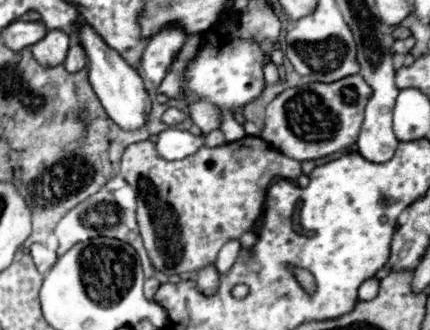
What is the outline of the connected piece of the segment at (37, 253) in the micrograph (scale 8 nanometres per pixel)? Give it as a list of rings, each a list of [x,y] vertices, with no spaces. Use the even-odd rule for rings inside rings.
[[[34,243],[30,247],[30,255],[32,255],[32,259],[34,259],[34,263],[36,263],[40,273],[48,273],[52,269],[52,265],[56,263],[56,259],[58,259],[56,251],[50,251],[50,249],[46,249],[40,243]]]

